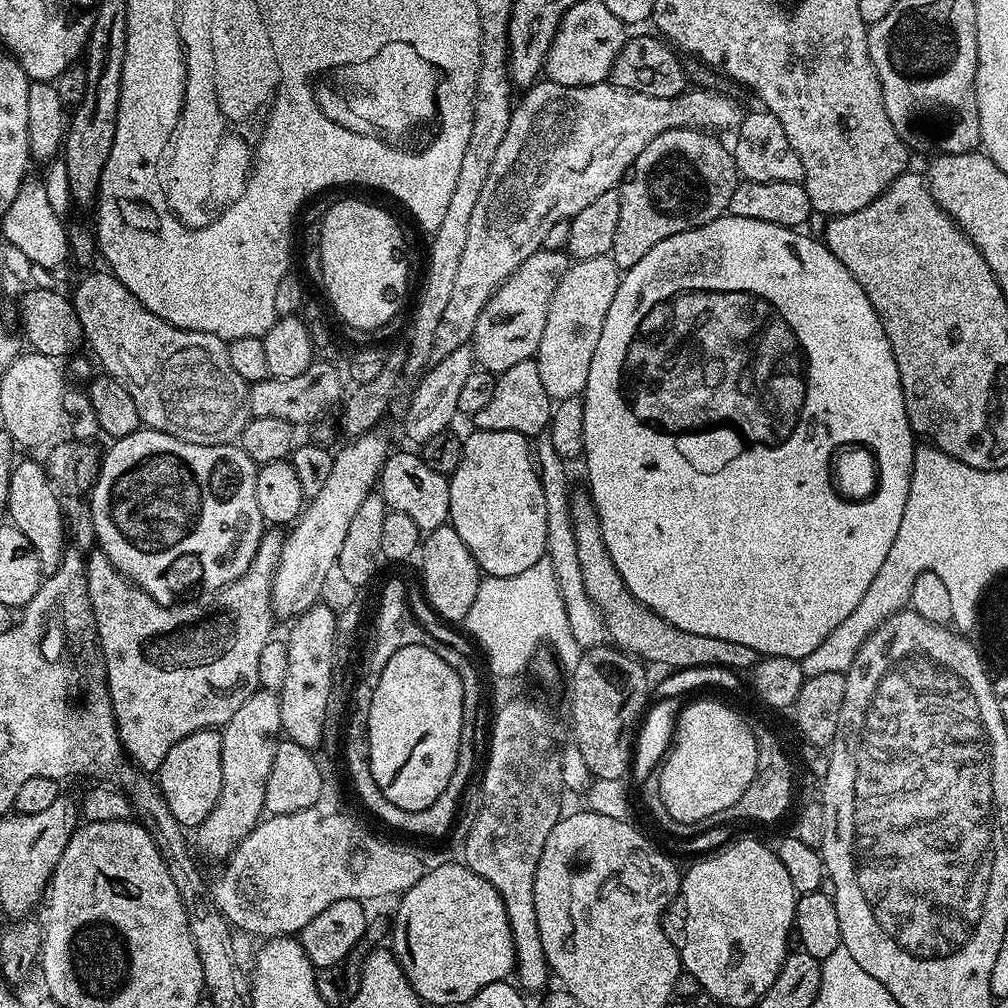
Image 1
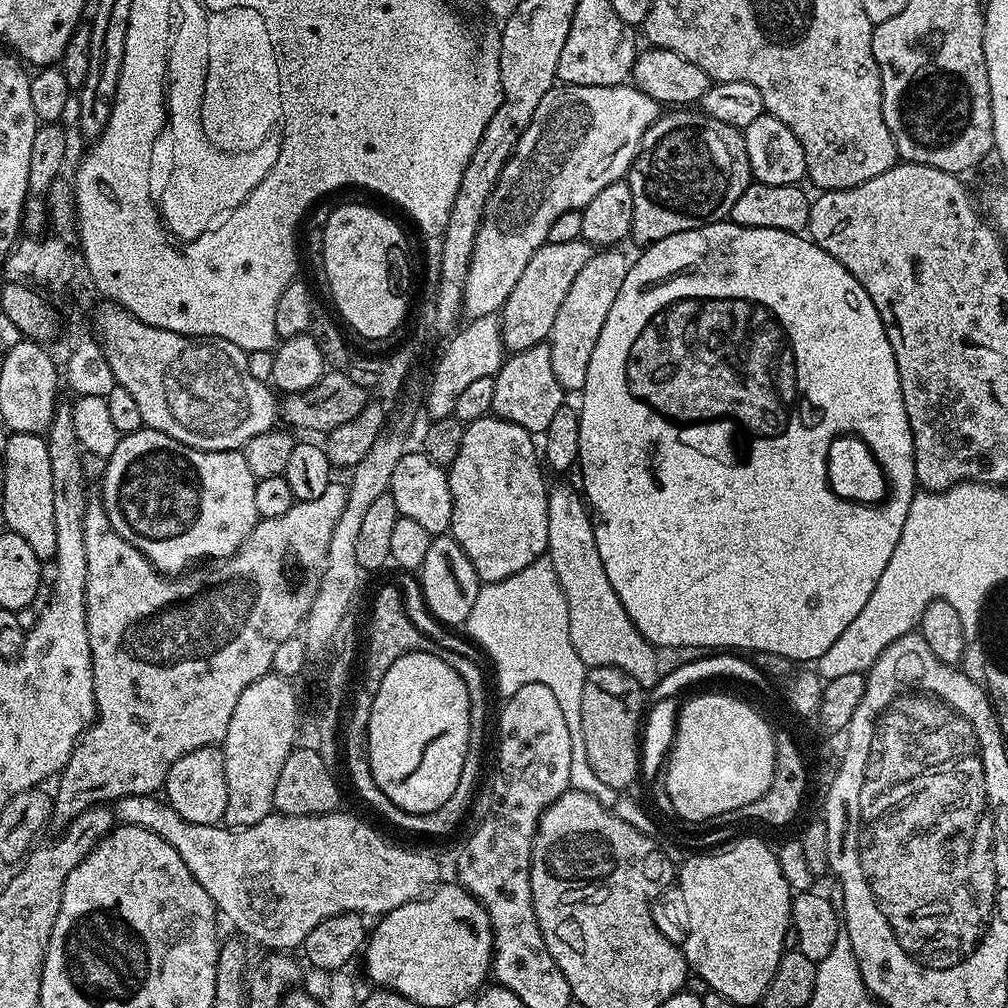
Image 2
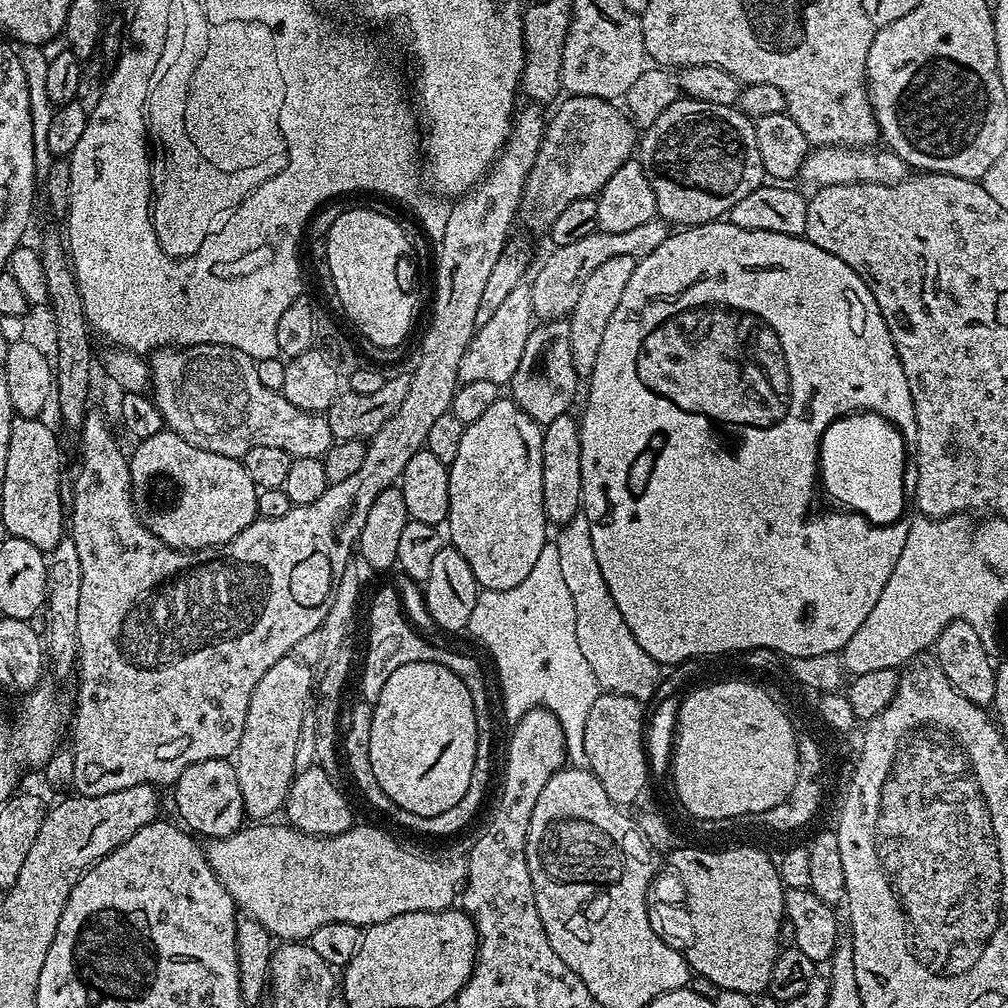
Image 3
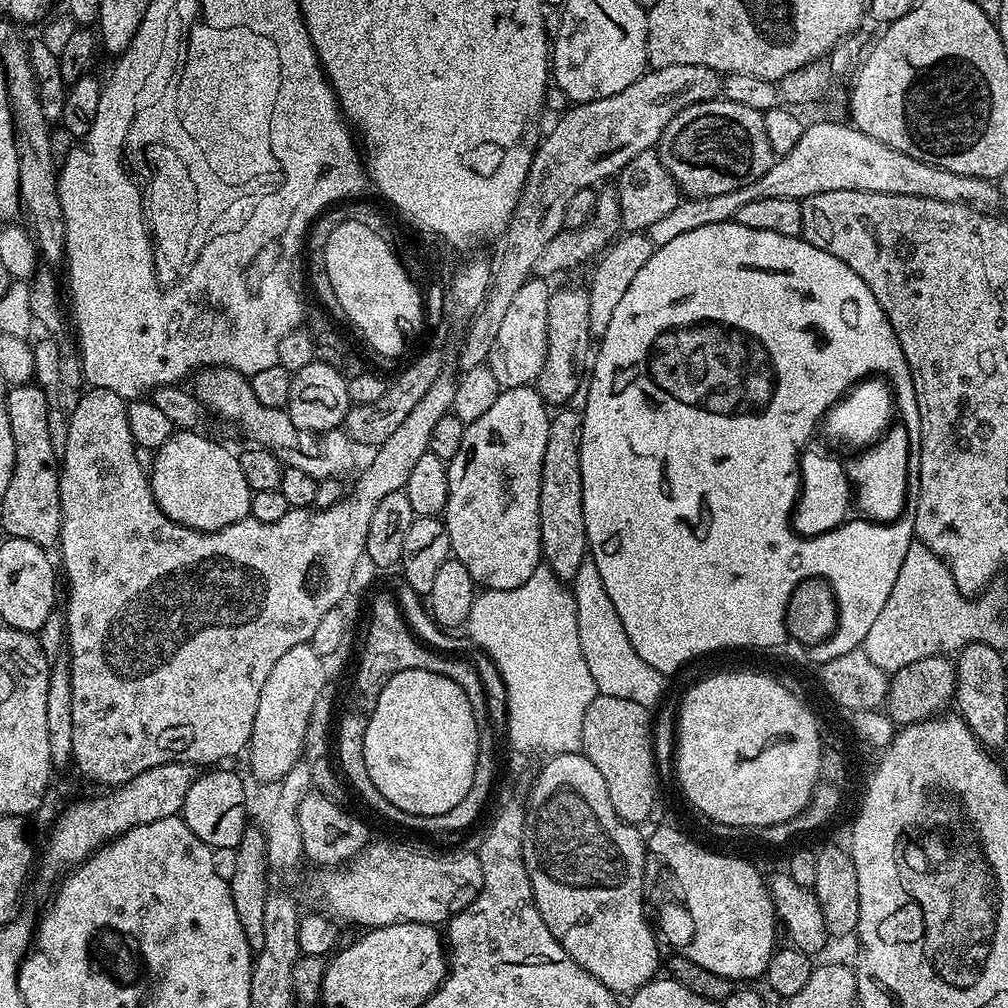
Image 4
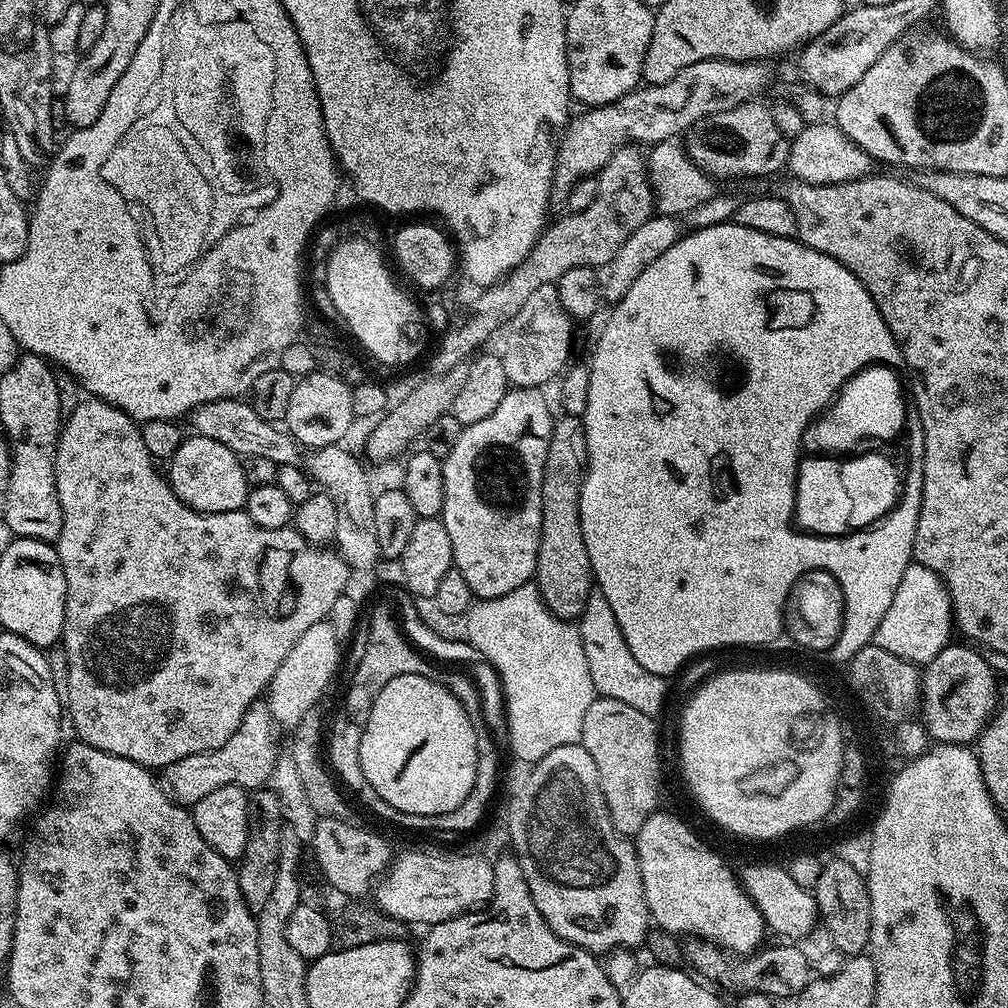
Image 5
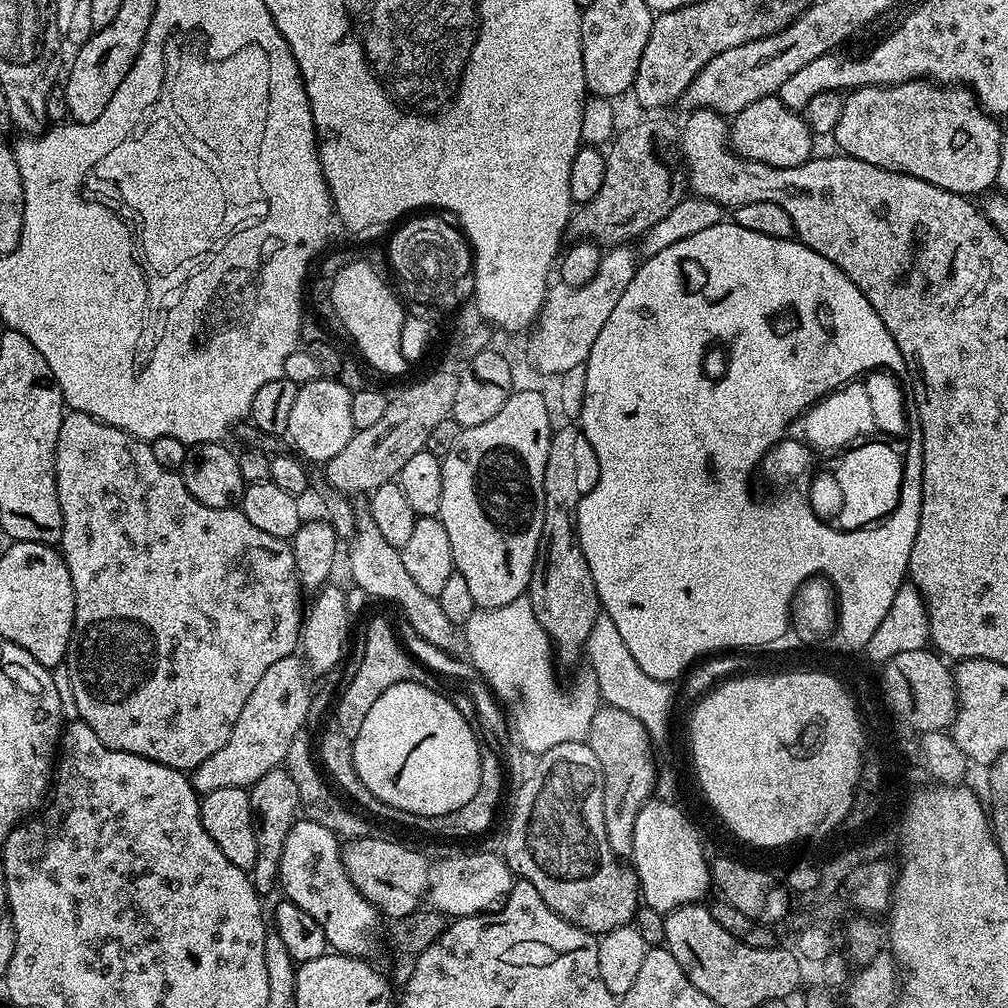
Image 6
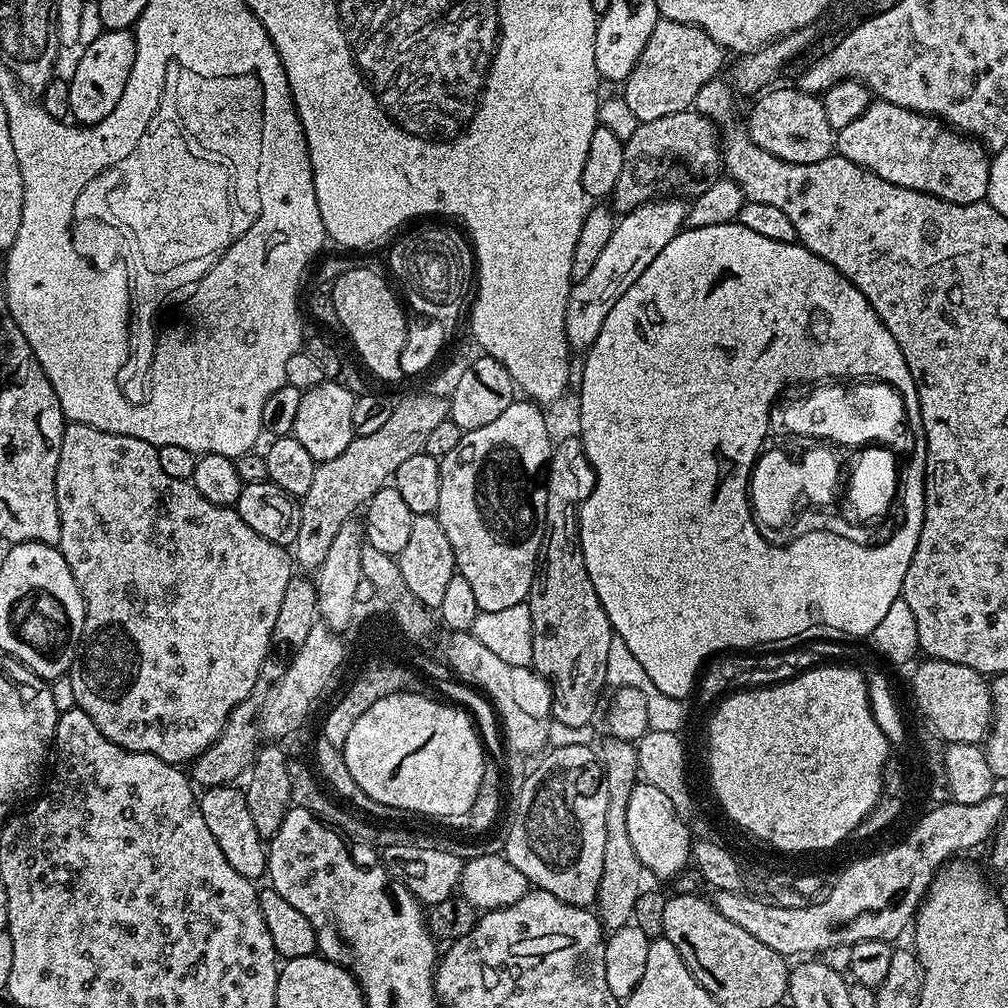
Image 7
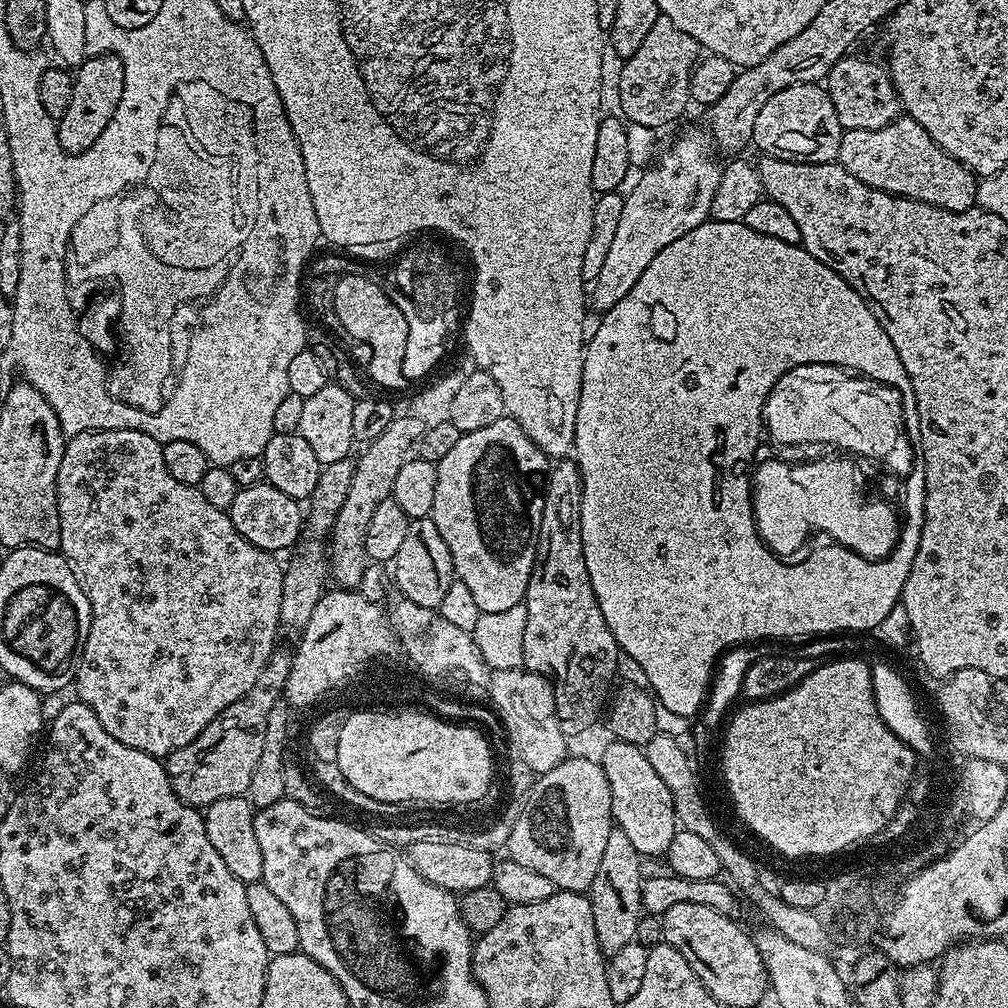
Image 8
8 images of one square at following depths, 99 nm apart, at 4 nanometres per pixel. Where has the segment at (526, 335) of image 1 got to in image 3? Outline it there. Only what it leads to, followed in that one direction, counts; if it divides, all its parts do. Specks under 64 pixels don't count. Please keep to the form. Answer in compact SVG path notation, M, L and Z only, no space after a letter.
M659 218L650 222L642 222L634 230L626 230L623 234L610 234L599 230L586 234L578 242L570 242L570 246L553 247L552 253L544 260L544 265L535 272L530 280L532 289L532 315L537 321L563 320L571 316L578 302L578 294L582 294L582 286L586 286L586 278L594 274L602 262L610 262L610 258L619 256L649 256L666 242L670 234L668 221Z

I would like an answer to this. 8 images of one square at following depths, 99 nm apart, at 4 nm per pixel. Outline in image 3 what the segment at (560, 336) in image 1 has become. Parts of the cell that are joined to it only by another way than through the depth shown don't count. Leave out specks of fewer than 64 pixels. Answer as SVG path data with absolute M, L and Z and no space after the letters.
M635 256L610 258L610 262L602 262L602 266L598 266L594 274L590 274L590 278L586 278L586 286L582 286L582 294L578 294L578 302L571 316L567 317L570 326L570 350L577 377L591 377L594 362L598 362L598 349L601 348L602 338L606 335L606 326L634 275L637 263Z

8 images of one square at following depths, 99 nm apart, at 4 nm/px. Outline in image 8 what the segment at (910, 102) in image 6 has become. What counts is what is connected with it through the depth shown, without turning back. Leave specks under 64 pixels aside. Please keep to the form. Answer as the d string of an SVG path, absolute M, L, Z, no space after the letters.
M906 114L878 130L845 130L840 139L838 163L850 170L858 182L866 182L866 186L889 192L892 196L905 196L955 212L977 207L976 175L962 166L962 162L950 158L922 126Z

